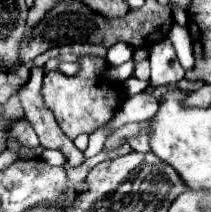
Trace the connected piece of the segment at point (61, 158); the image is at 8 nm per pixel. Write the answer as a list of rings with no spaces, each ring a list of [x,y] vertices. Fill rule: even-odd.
[[[45,150],[45,152],[41,154],[41,158],[43,158],[47,164],[59,164],[59,166],[67,164],[67,158],[65,158],[65,154],[63,154],[61,150]]]

